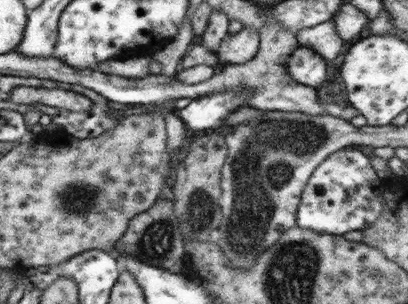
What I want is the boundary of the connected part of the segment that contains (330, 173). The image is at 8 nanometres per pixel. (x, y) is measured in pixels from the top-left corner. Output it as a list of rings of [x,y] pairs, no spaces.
[[[354,148],[333,152],[310,176],[297,208],[296,225],[325,235],[363,231],[383,215],[384,184],[373,170],[369,155]]]

